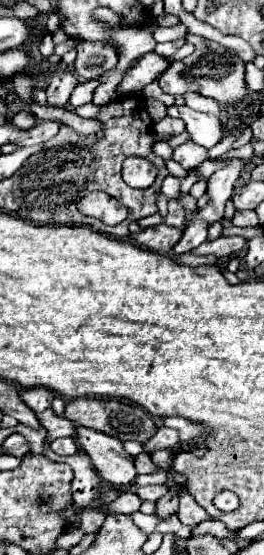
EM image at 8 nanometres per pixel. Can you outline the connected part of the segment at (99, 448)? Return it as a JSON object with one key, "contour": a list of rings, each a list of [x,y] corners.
{"contour":[[[77,427],[77,443],[89,455],[105,481],[117,487],[127,487],[135,481],[135,457],[125,453],[121,441],[109,435],[101,435],[99,431]]]}

